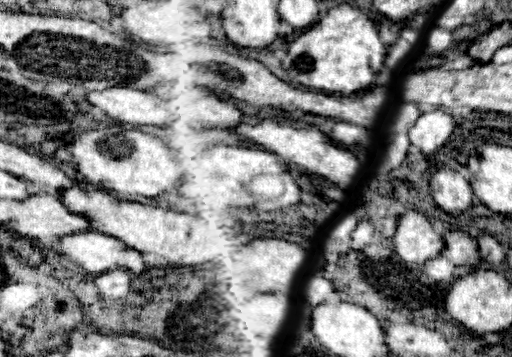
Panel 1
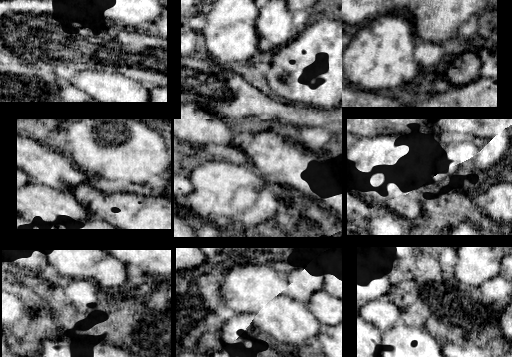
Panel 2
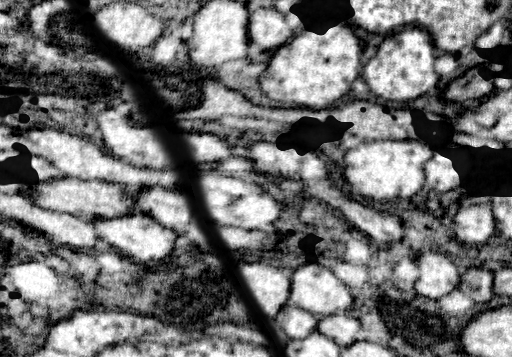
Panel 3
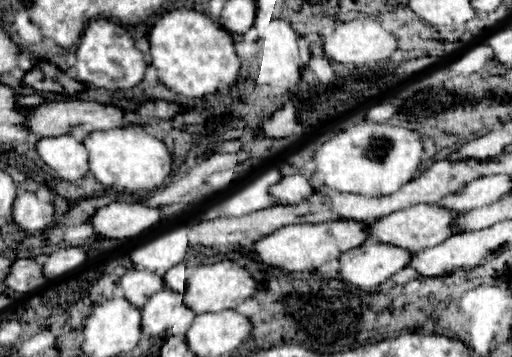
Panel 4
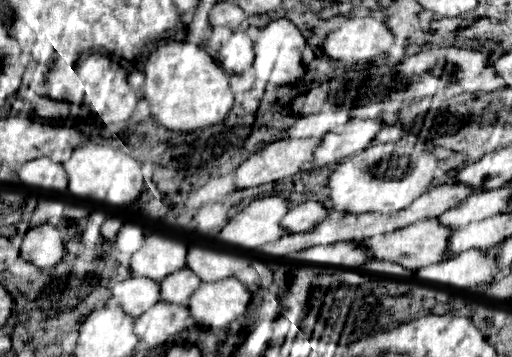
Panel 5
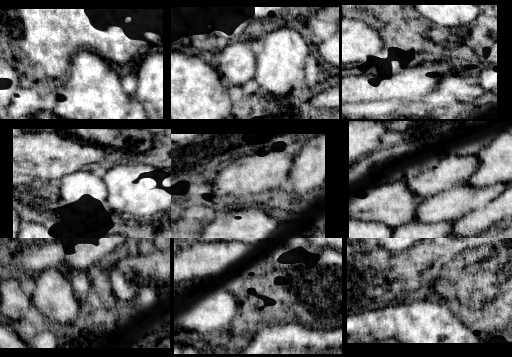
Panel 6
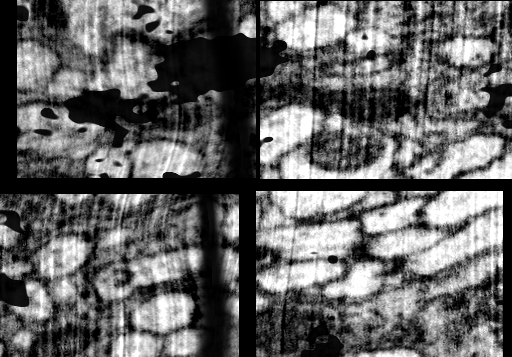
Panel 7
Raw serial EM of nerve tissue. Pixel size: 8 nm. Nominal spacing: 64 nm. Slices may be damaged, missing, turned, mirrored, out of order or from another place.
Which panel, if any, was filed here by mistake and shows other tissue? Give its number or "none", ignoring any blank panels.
none

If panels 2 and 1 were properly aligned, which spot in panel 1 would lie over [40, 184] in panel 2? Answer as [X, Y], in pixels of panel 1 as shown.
[52, 200]

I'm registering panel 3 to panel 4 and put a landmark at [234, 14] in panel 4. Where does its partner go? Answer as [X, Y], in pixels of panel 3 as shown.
[273, 34]

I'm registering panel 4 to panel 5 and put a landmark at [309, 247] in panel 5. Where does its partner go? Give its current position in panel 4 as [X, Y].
[291, 228]

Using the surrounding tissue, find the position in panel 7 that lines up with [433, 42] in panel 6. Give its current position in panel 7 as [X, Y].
[418, 13]

